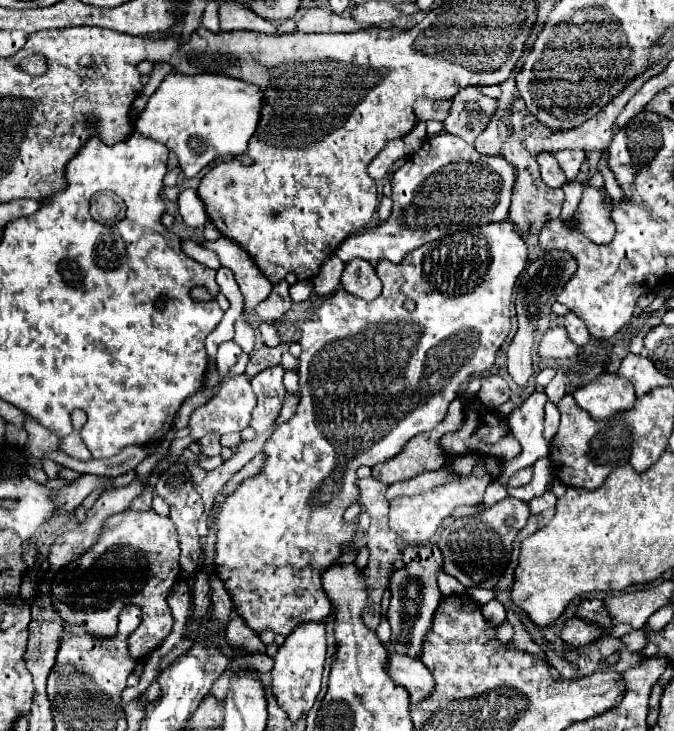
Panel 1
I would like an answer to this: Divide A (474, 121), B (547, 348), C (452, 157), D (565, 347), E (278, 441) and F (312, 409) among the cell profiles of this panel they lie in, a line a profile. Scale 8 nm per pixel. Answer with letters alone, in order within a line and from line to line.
A
B D
C
E F

